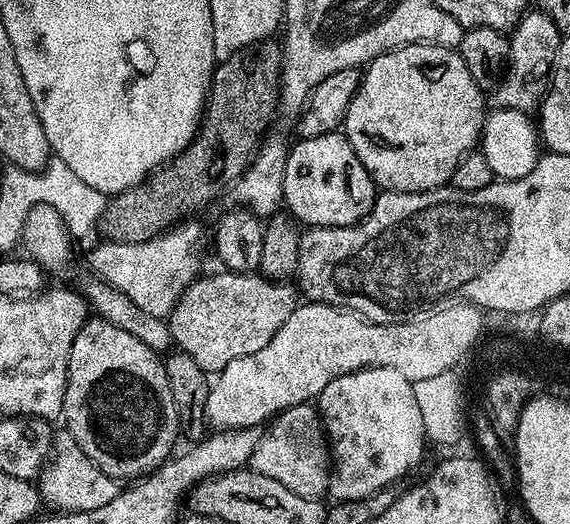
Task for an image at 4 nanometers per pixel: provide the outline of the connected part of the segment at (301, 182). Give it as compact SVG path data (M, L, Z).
M343 132L327 133L314 140L297 140L284 162L284 205L297 222L305 221L308 227L341 229L347 225L359 225L367 217L378 196L378 187L350 147Z

